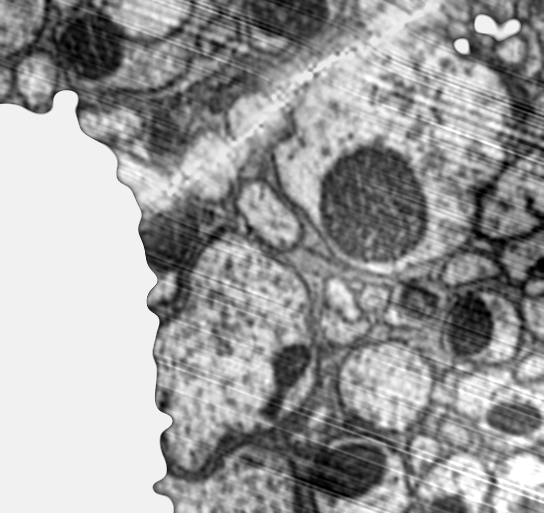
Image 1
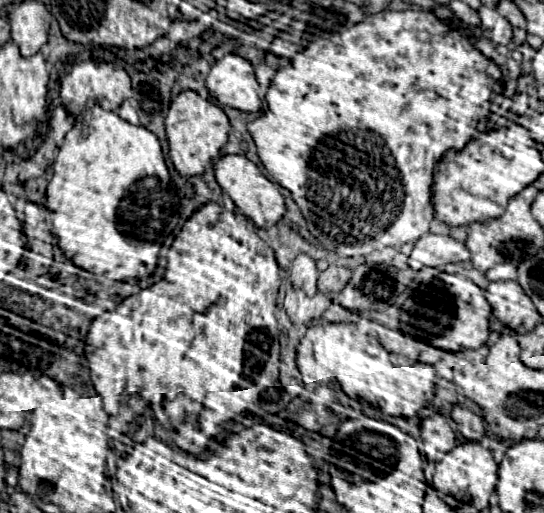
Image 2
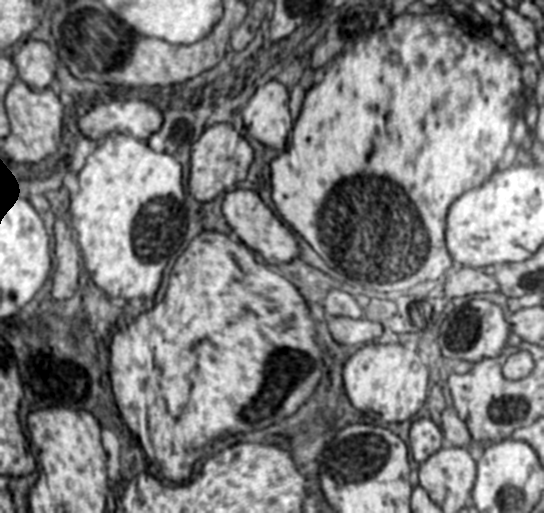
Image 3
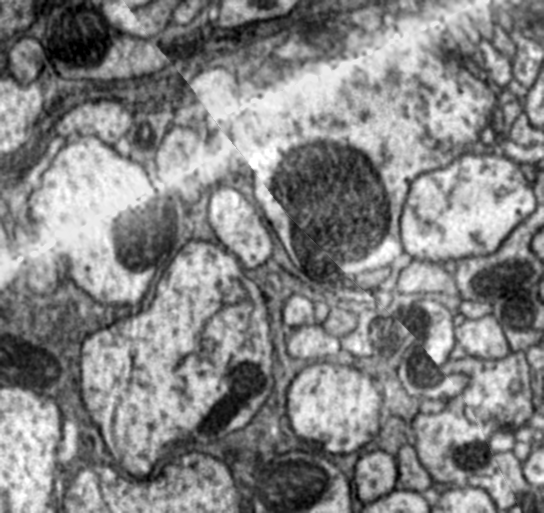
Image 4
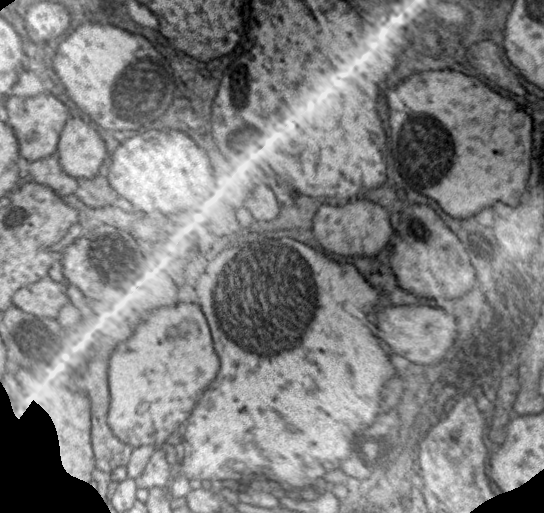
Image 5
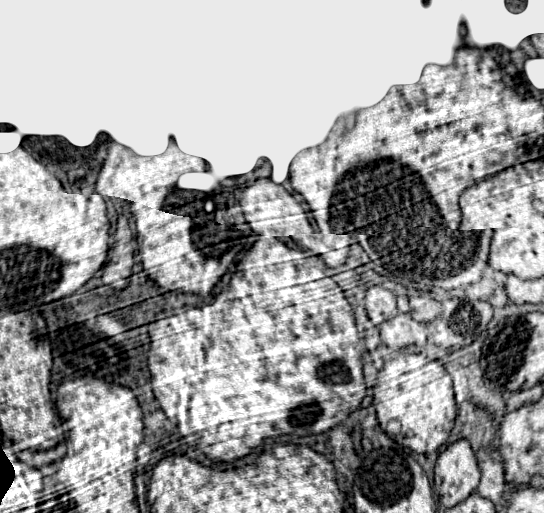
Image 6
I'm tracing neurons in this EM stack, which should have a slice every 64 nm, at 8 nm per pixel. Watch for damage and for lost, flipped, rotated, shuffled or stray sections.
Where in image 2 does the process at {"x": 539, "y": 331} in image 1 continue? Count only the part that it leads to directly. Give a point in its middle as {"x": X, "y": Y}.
{"x": 511, "y": 304}

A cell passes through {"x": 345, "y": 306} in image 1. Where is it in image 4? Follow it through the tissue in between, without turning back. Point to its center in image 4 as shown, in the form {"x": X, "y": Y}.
{"x": 298, "y": 312}

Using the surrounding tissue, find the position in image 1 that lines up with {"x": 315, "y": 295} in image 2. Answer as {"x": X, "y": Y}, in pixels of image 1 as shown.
{"x": 357, "y": 315}

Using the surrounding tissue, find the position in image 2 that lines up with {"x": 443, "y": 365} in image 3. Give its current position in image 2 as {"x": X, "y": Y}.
{"x": 409, "y": 354}

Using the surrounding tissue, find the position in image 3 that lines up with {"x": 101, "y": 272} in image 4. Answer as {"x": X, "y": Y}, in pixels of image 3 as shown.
{"x": 119, "y": 270}

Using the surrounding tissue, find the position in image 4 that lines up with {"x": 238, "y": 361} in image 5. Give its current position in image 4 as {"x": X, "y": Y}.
{"x": 393, "y": 170}

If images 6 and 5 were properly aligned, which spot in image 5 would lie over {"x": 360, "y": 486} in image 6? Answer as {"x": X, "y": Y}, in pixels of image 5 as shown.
{"x": 162, "y": 66}

